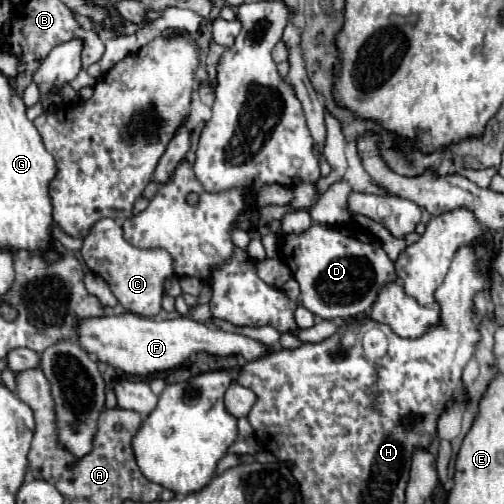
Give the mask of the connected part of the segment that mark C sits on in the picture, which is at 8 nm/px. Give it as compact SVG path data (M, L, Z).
M101 218L87 234L83 248L81 248L81 256L87 268L99 274L111 286L119 304L127 312L149 316L149 318L159 314L161 298L165 294L163 284L169 276L173 276L173 262L165 250L135 248L123 238L123 228L113 218Z

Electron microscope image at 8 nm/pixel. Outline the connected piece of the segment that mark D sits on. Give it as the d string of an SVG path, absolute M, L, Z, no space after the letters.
M313 224L307 232L299 236L287 234L283 236L283 244L281 244L281 260L285 260L285 264L291 266L291 272L295 274L295 280L301 286L301 304L323 320L347 318L367 312L373 306L373 300L377 300L377 292L385 284L397 278L395 264L389 262L389 256L385 254L381 244L371 236L367 236L359 226L333 228L333 226Z

